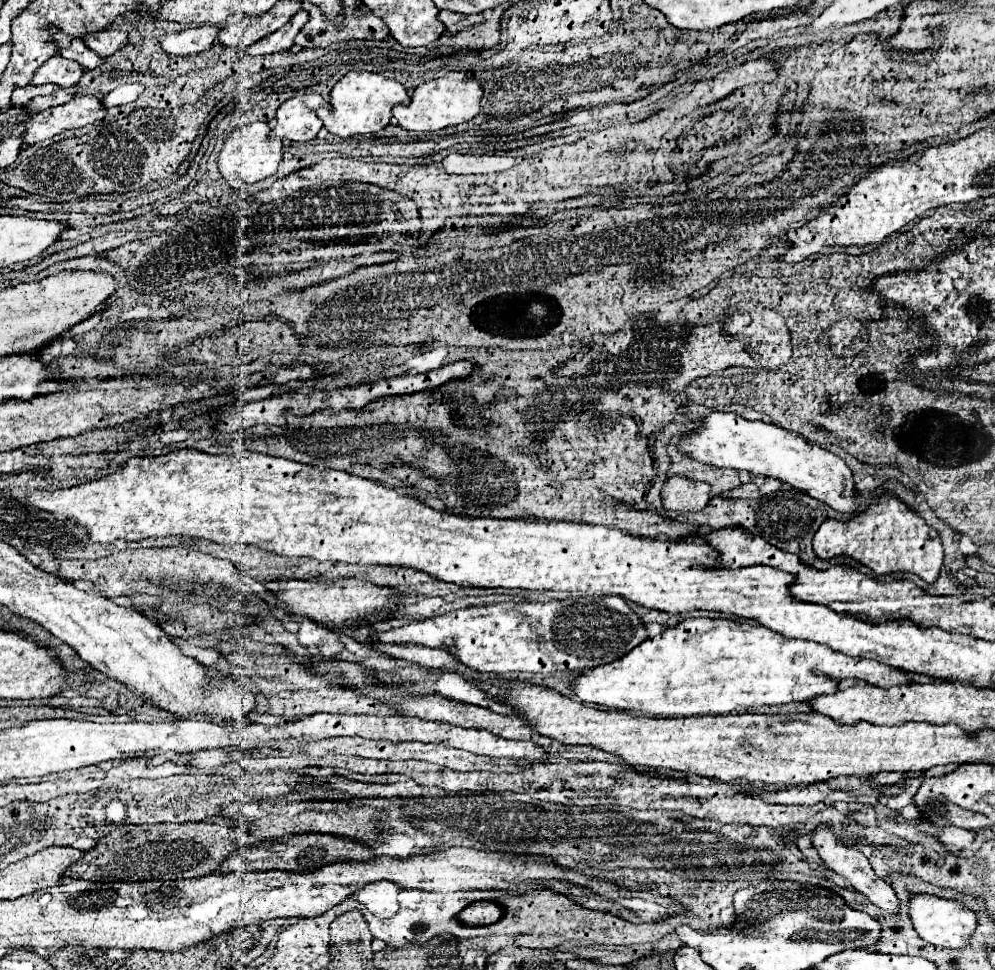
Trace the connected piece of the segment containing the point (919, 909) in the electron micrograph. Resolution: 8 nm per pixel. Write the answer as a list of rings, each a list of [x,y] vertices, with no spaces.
[[[910,893],[908,895],[908,913],[914,923],[916,933],[938,947],[946,949],[964,949],[970,945],[970,937],[974,935],[978,915],[970,911],[962,901],[958,899],[944,899],[938,895],[928,895],[928,893]]]

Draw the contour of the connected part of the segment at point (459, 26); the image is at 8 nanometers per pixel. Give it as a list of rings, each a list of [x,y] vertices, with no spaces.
[[[440,11],[440,13],[438,13],[438,19],[446,25],[446,31],[448,31],[448,33],[458,33],[458,31],[462,31],[462,29],[466,29],[466,27],[482,21],[480,15],[468,17],[468,15],[454,13],[454,11]]]

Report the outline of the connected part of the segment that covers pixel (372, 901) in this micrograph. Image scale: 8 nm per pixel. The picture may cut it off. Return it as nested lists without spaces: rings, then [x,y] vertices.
[[[376,881],[366,885],[364,889],[356,891],[354,897],[364,903],[376,917],[386,919],[392,917],[398,911],[398,893],[402,887],[390,883],[390,881]]]

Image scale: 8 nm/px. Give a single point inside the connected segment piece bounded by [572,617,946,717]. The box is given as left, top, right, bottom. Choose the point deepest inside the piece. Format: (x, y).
(703, 666)

